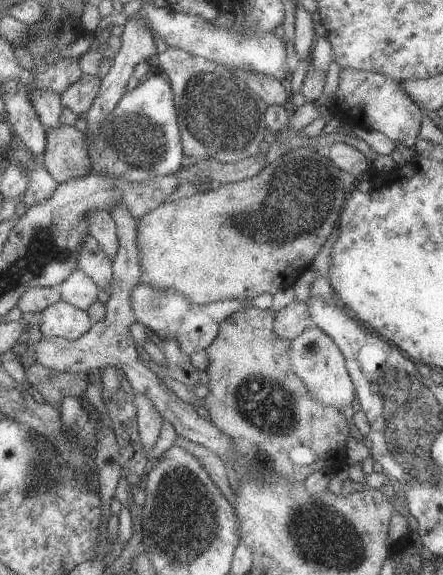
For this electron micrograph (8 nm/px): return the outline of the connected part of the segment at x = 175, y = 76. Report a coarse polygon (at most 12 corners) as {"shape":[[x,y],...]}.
{"shape":[[169,47],[187,156],[259,153],[268,104],[223,65]]}

